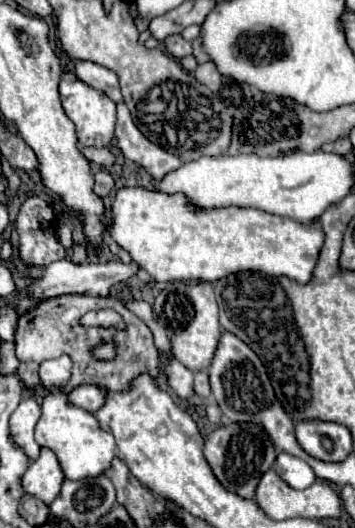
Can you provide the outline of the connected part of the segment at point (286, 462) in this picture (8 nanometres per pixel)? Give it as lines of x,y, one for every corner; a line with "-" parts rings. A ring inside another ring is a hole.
287,453
277,455
273,469
293,489
307,489
317,479
313,469
303,459
297,459
297,457
287,455

